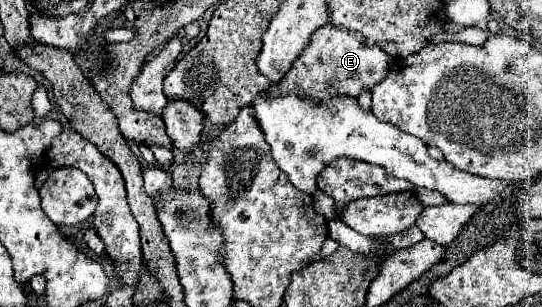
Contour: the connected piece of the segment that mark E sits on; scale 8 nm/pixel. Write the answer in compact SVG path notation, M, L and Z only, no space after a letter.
M329 24L315 30L309 46L295 60L293 68L287 76L271 86L271 94L305 94L309 98L317 98L317 102L327 102L335 96L351 96L357 98L363 90L371 92L381 78L387 76L393 58L383 52L379 46L365 46L361 34L351 34L349 30L339 30Z

